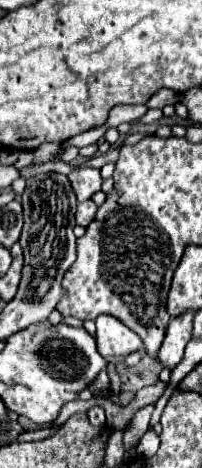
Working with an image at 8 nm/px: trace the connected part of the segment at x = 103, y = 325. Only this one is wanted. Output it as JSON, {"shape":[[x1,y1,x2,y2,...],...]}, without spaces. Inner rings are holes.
{"shape":[[111,315,97,317,97,349,105,359,125,357,143,347,143,341,127,325]]}

